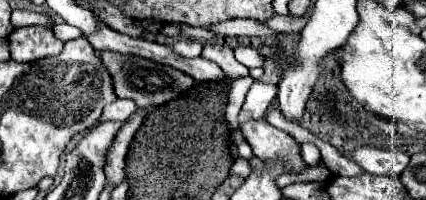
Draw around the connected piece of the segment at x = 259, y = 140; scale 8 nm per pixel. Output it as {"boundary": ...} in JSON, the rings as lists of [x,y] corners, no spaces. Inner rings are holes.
{"boundary":[[[248,120],[240,124],[240,130],[256,158],[284,158],[284,162],[288,162],[288,172],[302,172],[308,168],[300,158],[298,142],[294,142],[284,130],[270,126],[266,120]]]}

